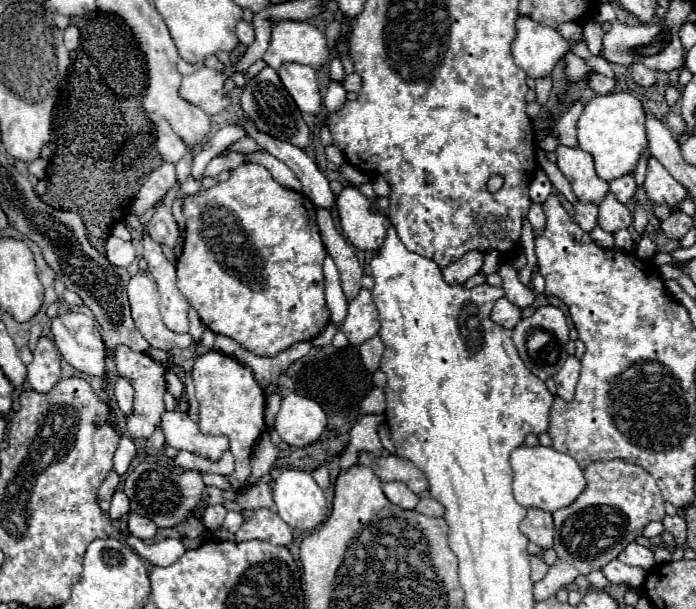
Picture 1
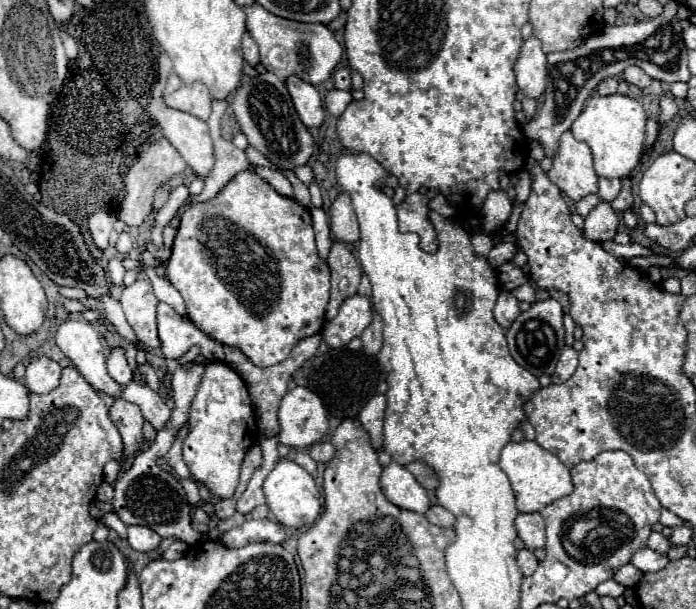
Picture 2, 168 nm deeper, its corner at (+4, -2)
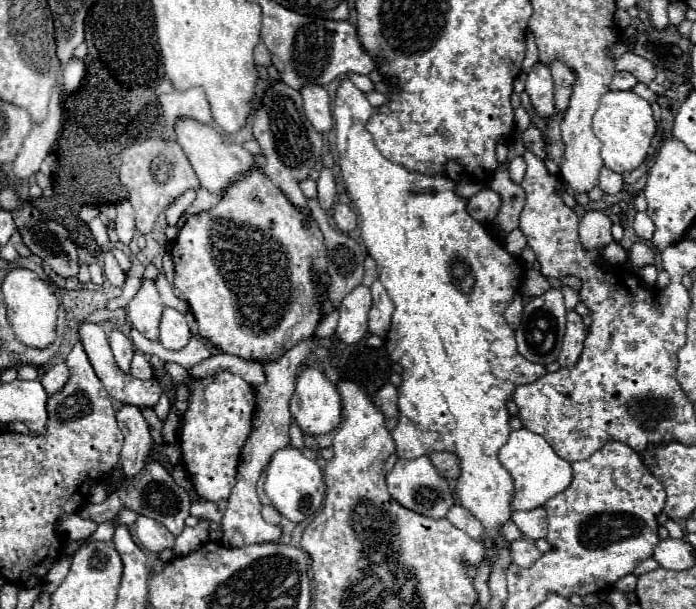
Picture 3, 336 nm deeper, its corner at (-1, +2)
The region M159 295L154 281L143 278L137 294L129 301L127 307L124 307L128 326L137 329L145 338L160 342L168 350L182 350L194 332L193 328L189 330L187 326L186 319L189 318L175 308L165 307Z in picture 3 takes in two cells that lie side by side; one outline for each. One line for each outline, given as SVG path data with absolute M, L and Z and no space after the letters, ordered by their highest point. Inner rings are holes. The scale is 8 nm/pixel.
M143 278L137 294L124 307L128 326L155 341L159 339L160 320L165 308L159 295L154 281Z
M165 307L160 320L158 342L168 350L182 350L189 343L193 335L193 328L187 326L188 316L178 312L175 308Z

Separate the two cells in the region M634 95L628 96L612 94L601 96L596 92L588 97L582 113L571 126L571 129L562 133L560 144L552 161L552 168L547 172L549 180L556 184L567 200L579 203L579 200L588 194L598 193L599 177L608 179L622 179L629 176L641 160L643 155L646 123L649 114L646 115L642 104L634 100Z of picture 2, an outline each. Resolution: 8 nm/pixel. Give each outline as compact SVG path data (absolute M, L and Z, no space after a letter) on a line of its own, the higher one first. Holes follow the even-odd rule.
M596 92L588 97L582 113L571 126L576 140L585 142L592 151L593 164L597 176L608 179L622 179L629 176L643 155L646 115L642 104L634 100L634 95L612 94L601 96Z
M571 129L562 133L560 144L547 172L567 200L579 203L588 194L598 193L598 181L592 151L585 142L576 140Z

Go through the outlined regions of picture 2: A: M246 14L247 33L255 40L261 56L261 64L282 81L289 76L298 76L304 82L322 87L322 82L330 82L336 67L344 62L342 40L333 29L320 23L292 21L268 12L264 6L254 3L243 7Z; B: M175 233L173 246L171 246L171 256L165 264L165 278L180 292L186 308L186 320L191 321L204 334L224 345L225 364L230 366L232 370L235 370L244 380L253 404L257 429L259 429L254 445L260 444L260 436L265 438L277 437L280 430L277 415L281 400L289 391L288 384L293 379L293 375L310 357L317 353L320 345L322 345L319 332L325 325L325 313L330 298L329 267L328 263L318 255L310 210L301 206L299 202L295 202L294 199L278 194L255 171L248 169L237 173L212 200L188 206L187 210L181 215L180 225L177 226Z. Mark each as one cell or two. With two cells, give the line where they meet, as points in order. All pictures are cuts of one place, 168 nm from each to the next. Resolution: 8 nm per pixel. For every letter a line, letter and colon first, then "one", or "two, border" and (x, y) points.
A: one
B: two, border (318, 334), (303, 337), (282, 361), (268, 366), (256, 365), (236, 347), (224, 347)

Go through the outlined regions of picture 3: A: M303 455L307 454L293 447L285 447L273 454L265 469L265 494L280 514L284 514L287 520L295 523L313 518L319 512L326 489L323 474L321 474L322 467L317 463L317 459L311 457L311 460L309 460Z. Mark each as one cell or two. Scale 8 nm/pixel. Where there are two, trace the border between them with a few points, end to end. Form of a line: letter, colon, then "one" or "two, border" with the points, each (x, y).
A: one

